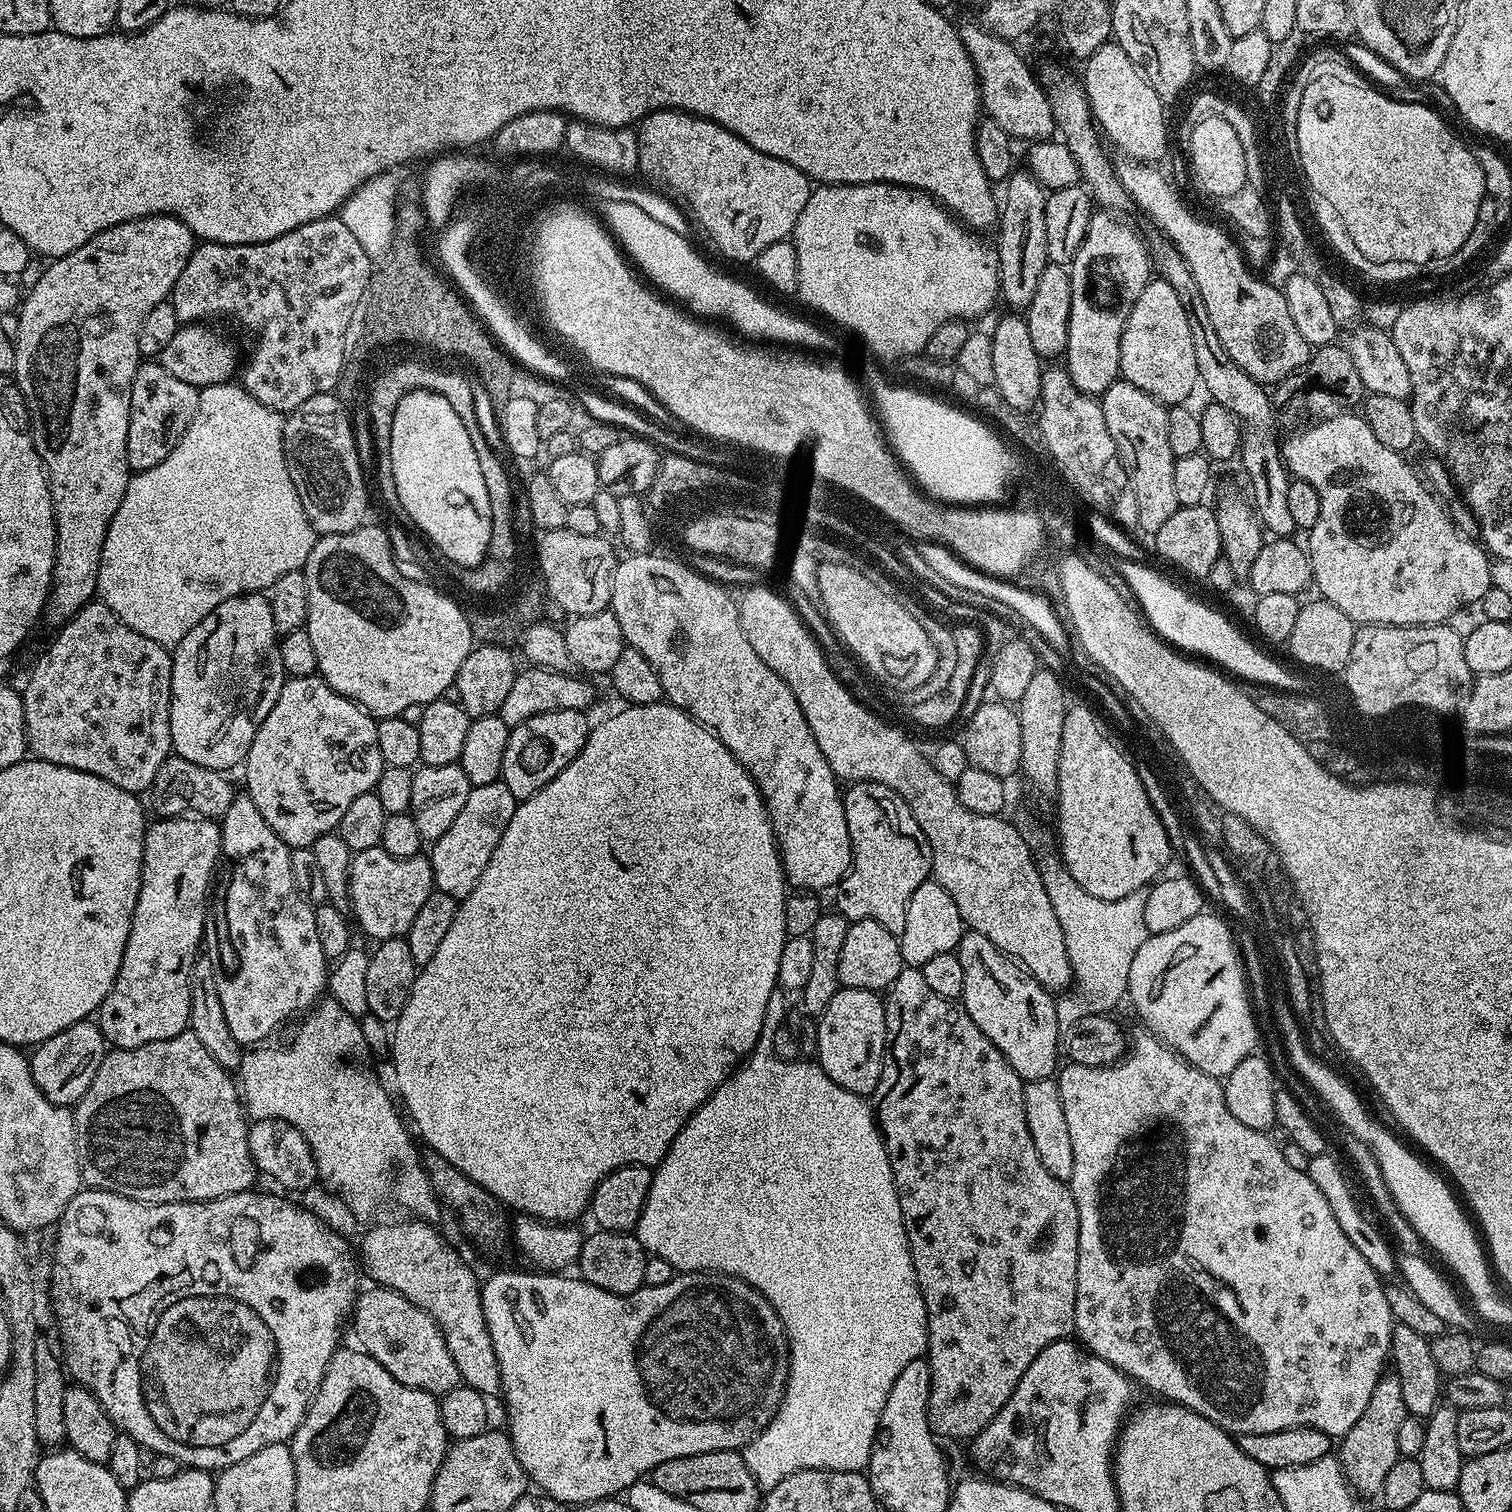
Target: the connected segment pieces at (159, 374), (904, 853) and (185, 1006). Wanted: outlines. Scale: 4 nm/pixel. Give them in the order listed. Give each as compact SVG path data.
M158 362L141 363L130 394L130 430L126 438L126 458L133 473L145 472L174 450L198 410L200 389L174 378Z
M869 780L856 782L852 788L843 793L846 826L850 830L852 843L852 866L848 875L840 881L835 893L836 904L840 915L849 922L853 920L873 920L886 930L900 933L906 926L906 906L910 906L910 898L914 898L914 890L922 886L932 876L932 851L926 834L922 834L922 826L914 818L910 806L890 786L875 784Z
M173 816L171 818L160 818L157 824L149 823L144 834L144 865L142 866L142 882L138 902L134 910L134 918L130 926L130 934L126 942L126 950L122 954L122 966L114 978L114 986L110 994L100 1003L98 1009L98 1023L100 1032L105 1041L113 1049L137 1048L146 1046L150 1042L158 1042L166 1038L174 1038L180 1032L189 1027L190 1018L190 994L192 993L192 968L196 965L197 956L201 955L200 939L204 936L204 907L208 904L208 887L212 884L212 871L216 868L216 859L221 859L222 849L220 846L220 824L212 818L193 818L192 816Z

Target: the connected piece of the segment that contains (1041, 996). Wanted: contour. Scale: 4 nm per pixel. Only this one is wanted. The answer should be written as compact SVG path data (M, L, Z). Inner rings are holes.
M968 930L960 940L958 955L962 962L962 970L966 974L964 995L962 1003L970 1018L994 1042L994 1046L1006 1058L1006 1062L1019 1074L1021 1080L1050 1080L1057 1075L1056 1048L1062 1044L1062 1024L1056 1017L1056 1004L1053 993L1043 988L1031 974L1029 974L1017 961L1002 951L990 938Z

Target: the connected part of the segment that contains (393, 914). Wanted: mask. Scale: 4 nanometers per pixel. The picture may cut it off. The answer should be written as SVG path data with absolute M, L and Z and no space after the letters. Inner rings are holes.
M381 847L353 855L348 879L350 910L356 914L358 928L360 923L361 930L372 942L407 937L414 917L433 890L432 862L427 855L395 856Z

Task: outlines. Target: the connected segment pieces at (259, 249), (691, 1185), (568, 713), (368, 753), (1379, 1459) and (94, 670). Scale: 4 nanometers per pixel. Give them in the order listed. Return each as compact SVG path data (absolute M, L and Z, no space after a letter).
M335 215L324 216L320 220L306 222L292 232L287 232L278 238L267 240L261 244L213 244L204 242L193 247L191 258L186 262L182 274L178 274L178 282L172 288L170 299L181 322L200 322L208 318L204 316L233 316L242 327L256 332L256 345L253 346L252 357L248 360L248 372L252 375L252 381L247 381L247 390L255 400L262 402L266 407L273 408L278 413L287 414L293 412L297 404L306 402L306 398L314 398L319 392L333 391L338 382L339 372L343 370L343 343L349 336L347 326L350 322L350 314L353 313L358 298L366 290L368 280L373 276L374 265L372 266L372 264L374 264L373 257L368 256L366 250L362 250L358 238L354 238L354 234L350 234L347 226Z
M761 1034L758 1042L752 1047L752 1053L746 1057L740 1067L728 1079L724 1080L718 1086L718 1090L714 1090L714 1094L710 1094L710 1098L706 1098L706 1102L702 1102L702 1106L698 1106L695 1114L684 1123L682 1130L678 1130L678 1134L674 1138L670 1150L664 1155L664 1159L655 1165L652 1181L650 1182L650 1190L646 1194L644 1209L636 1223L634 1234L638 1238L638 1242L642 1242L645 1252L649 1256L666 1258L666 1262L670 1262L677 1273L723 1272L726 1276L733 1276L739 1280L744 1280L750 1286L757 1288L774 1306L778 1318L784 1323L784 1333L788 1335L788 1350L790 1353L790 1359L788 1361L788 1385L784 1391L784 1400L780 1403L779 1410L776 1411L776 1417L766 1425L762 1433L763 1439L772 1440L772 1468L776 1471L776 1474L787 1474L797 1472L798 1470L806 1470L807 1468L858 1472L868 1467L868 1459L872 1453L873 1446L876 1444L876 1431L880 1425L880 1415L886 1406L886 1398L890 1394L890 1386L894 1386L894 1378L898 1378L898 1374L902 1374L902 1369L909 1362L921 1359L927 1353L928 1315L926 1314L926 1306L924 1305L924 1299L918 1286L918 1278L914 1274L912 1255L908 1249L908 1235L906 1234L906 1226L902 1218L902 1206L898 1202L898 1190L894 1186L894 1174L890 1170L890 1158L886 1154L884 1138L881 1136L880 1129L876 1123L873 1105L863 1096L854 1094L850 1090L842 1090L842 1086L838 1086L838 1082L828 1079L828 1075L821 1070L819 1063L811 1062L812 1064L807 1064L806 1060L804 1058L799 1060L783 1060L782 1058L778 1058L772 1049L771 1035Z
M554 710L550 714L538 714L534 718L526 718L526 722L515 725L509 731L506 754L502 754L500 774L510 794L514 794L518 802L531 798L535 792L542 790L542 786L550 783L562 769L570 766L570 762L574 762L574 758L582 750L584 743L588 741L590 723L588 724L586 717L584 712L578 710Z
M319 675L294 676L285 679L278 702L270 714L258 726L254 742L244 759L242 771L248 783L246 794L258 806L262 818L293 850L308 850L318 838L328 832L336 832L342 822L342 814L358 794L373 791L386 766L378 750L377 721L372 713L355 704L350 698L338 694Z
M1395 1374L1381 1375L1366 1410L1362 1410L1362 1418L1354 1422L1352 1429L1338 1444L1338 1459L1344 1477L1361 1497L1379 1497L1382 1482L1386 1482L1390 1466L1394 1466L1394 1462L1401 1459L1398 1450L1398 1426L1402 1426L1408 1416L1406 1402L1402 1402L1402 1386L1398 1386L1398 1378Z
M89 602L82 610L72 615L71 620L59 629L60 632L52 640L52 645L41 654L28 676L28 685L22 688L24 697L24 725L28 739L28 752L35 759L45 760L58 766L66 766L74 770L82 770L86 774L94 774L114 786L127 792L144 794L151 789L154 774L158 774L158 766L166 762L166 758L173 755L172 735L170 734L170 702L172 701L172 652L158 646L158 642L150 642L150 638L138 634L138 630L130 630L126 622L122 622L110 610L110 606L99 602Z

